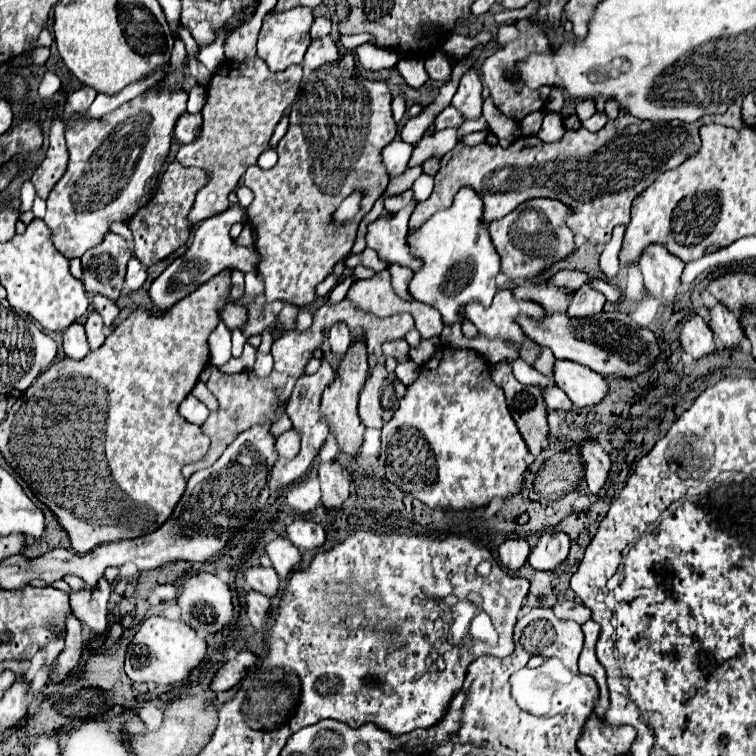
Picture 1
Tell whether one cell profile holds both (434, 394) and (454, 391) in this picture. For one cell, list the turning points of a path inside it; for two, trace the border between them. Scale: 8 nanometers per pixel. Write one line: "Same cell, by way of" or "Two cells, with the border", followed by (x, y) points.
Same cell, by way of (442, 388)

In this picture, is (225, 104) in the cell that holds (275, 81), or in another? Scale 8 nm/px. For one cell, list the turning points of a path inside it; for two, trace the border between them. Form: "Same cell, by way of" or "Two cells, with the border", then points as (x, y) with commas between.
Same cell, by way of (250, 92)

